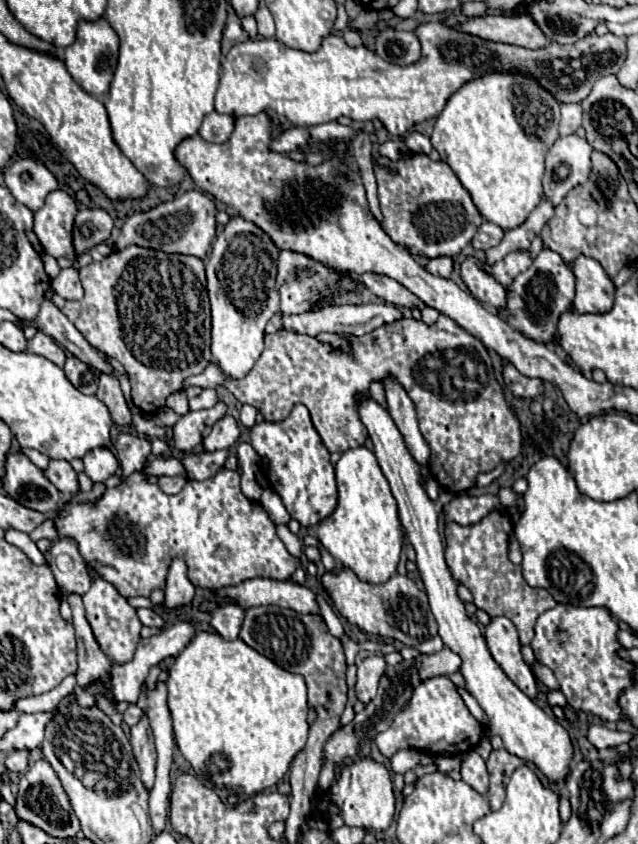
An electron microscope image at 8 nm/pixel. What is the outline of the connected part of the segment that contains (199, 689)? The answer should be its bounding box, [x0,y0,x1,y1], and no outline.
[167,632,309,796]

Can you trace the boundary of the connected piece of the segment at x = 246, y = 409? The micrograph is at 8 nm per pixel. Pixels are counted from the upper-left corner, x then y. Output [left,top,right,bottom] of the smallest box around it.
[241,404,257,428]

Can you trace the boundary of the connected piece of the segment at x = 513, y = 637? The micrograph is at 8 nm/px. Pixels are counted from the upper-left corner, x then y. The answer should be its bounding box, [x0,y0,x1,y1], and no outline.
[485,616,539,700]

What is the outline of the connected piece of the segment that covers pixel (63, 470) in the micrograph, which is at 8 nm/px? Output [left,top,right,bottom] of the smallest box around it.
[45,460,79,496]

